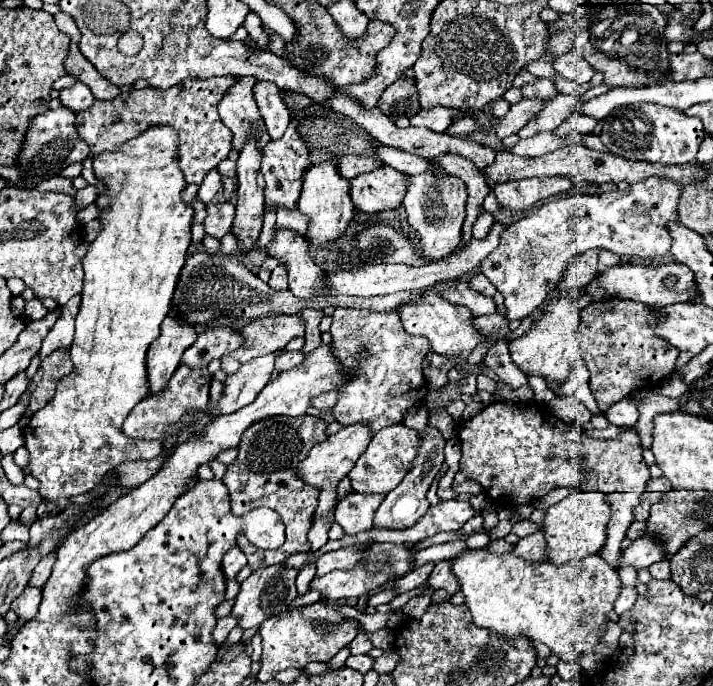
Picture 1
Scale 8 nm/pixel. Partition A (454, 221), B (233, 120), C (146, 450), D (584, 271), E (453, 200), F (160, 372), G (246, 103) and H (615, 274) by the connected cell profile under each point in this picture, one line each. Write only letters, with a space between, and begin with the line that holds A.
A E
B G
C
D
F
H

